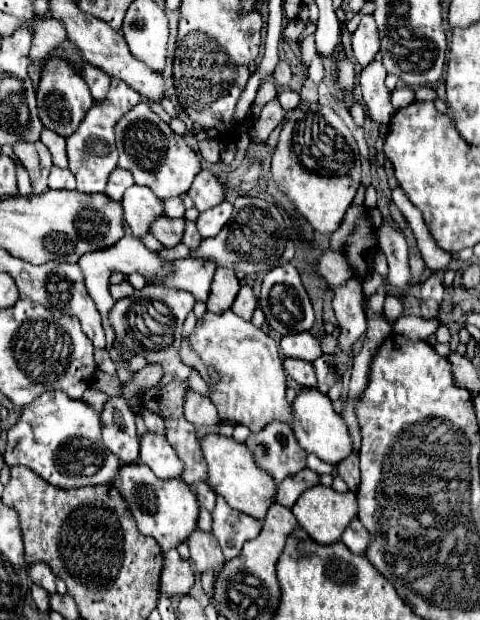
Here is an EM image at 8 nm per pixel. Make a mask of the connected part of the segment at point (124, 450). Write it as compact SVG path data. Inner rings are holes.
M109 398L105 410L101 412L103 422L103 442L105 446L123 462L139 462L139 436L135 428L135 416L127 410L123 398Z

